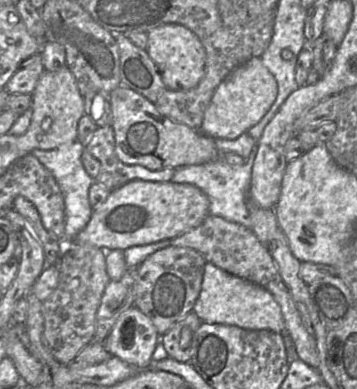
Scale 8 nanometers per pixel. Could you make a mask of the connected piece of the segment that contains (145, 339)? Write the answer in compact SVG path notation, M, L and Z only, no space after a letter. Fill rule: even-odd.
M133 305L120 314L102 343L113 356L147 369L160 336L151 320Z

